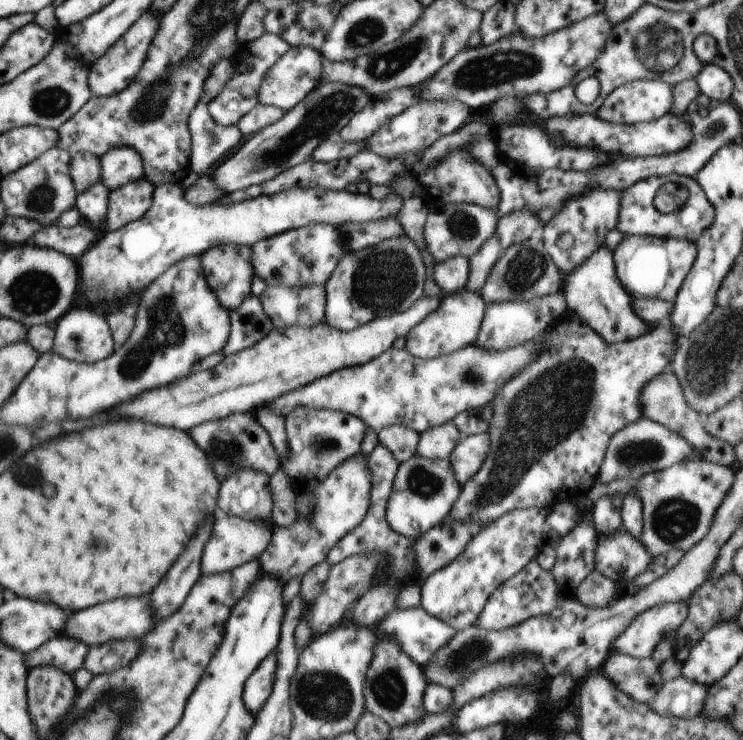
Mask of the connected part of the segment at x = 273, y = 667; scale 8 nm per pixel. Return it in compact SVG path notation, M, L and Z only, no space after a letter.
M278 649L259 665L256 678L252 678L252 682L248 680L248 694L246 694L244 702L254 716L262 711L263 706L267 704L274 692L275 677L278 674L279 666L277 652Z

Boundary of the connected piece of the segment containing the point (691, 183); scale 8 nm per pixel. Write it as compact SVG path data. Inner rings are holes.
M684 175L650 176L639 180L632 186L622 190L622 203L620 204L619 222L616 229L622 232L624 236L676 237L678 239L688 239L695 243L715 222L715 207L711 205L711 201L707 198L706 191L695 178Z

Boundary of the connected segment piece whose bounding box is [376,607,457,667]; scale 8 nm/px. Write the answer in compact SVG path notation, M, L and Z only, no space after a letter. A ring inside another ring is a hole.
M424 607L408 608L408 610L394 609L390 616L386 616L378 624L376 631L381 635L396 638L400 647L421 667L430 665L435 660L436 653L443 649L457 633L455 627L450 626L443 619L434 618L428 614L427 610L424 610Z

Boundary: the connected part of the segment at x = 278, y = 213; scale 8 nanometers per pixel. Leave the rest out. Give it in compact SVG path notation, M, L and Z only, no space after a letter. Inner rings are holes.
M181 184L155 186L154 200L146 216L124 229L103 233L101 240L82 257L82 288L92 302L122 298L142 288L146 290L148 284L154 284L154 280L158 280L172 265L206 253L215 246L251 247L265 238L316 223L339 225L344 221L384 220L397 214L404 201L394 192L376 200L369 193L296 187L238 203L196 206L187 200Z

